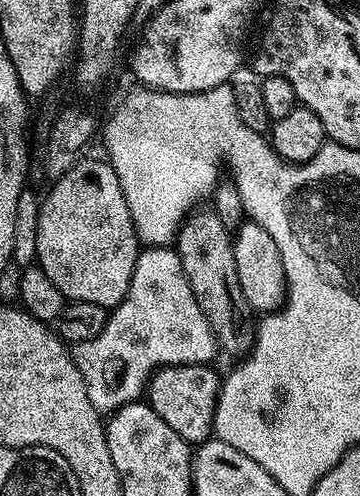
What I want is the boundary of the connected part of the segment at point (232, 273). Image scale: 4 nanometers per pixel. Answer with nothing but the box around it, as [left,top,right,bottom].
[174,208,258,358]

